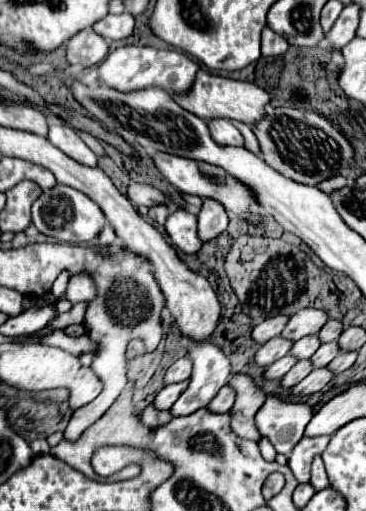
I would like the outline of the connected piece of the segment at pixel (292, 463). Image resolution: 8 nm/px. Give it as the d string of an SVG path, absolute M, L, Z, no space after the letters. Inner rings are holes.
M304 436L288 458L288 466L299 484L308 483L311 477L311 464L314 456L320 454L330 442L330 436L308 438ZM308 464L308 466L306 466Z

